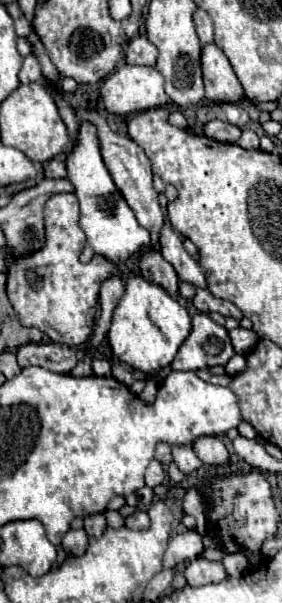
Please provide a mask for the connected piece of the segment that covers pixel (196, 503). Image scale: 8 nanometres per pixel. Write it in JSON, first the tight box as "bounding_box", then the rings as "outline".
{"bounding_box":[182,488,208,534],"outline":[[[188,488],[184,498],[182,498],[182,510],[186,514],[192,514],[198,520],[198,532],[206,534],[206,526],[208,526],[208,516],[206,516],[206,504],[202,500],[202,496],[198,494],[196,488]]]}

